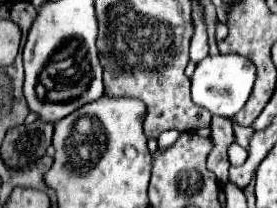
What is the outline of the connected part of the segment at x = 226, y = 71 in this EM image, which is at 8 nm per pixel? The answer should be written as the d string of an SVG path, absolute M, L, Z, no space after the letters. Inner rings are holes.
M237 53L207 55L197 65L197 69L191 77L191 97L193 97L195 105L205 107L211 115L231 119L247 103L247 99L251 95L251 89L253 89L253 83L255 83L255 67L243 55L237 55Z

